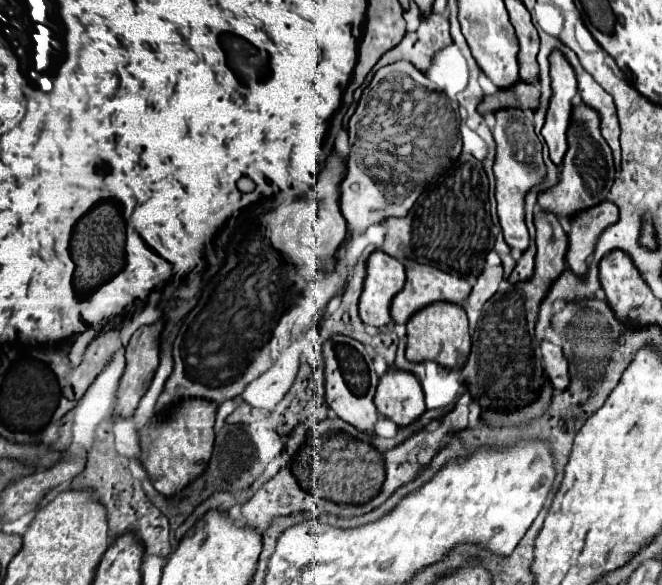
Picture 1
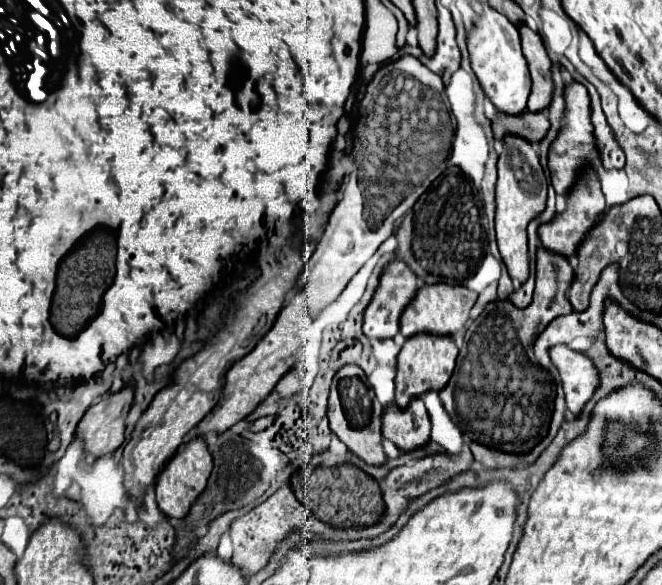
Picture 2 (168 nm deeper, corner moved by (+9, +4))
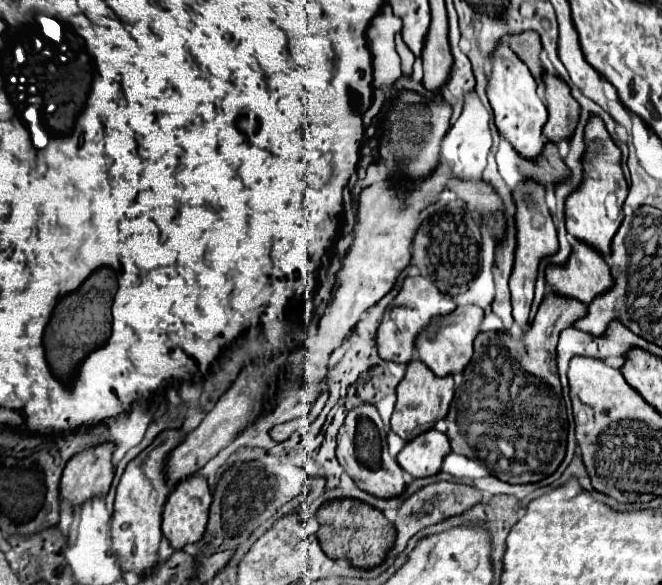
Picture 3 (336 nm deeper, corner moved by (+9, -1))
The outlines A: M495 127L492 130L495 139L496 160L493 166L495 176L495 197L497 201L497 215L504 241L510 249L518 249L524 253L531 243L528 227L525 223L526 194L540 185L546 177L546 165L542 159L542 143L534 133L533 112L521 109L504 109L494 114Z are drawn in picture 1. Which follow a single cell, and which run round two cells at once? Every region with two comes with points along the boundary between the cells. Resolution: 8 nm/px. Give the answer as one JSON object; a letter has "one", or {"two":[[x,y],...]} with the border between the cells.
{"A":"one"}

